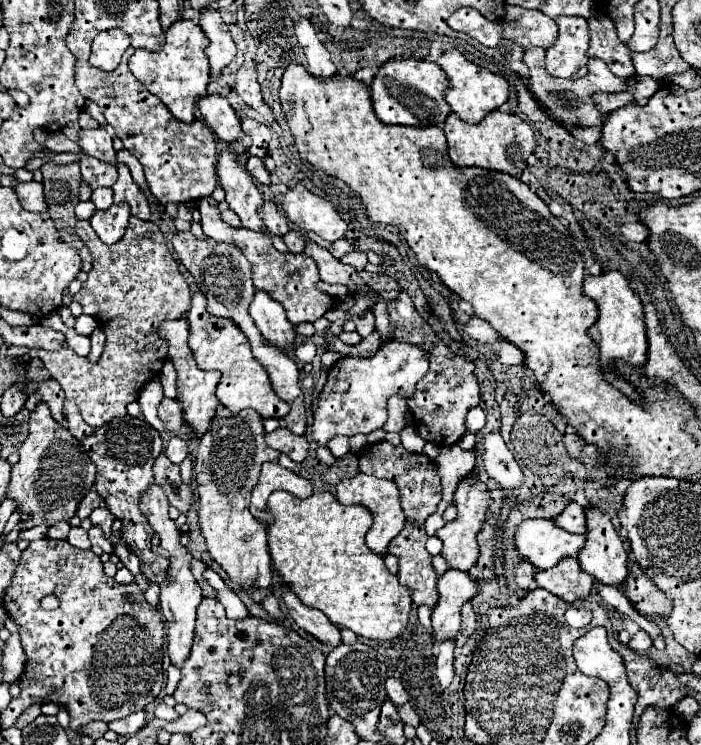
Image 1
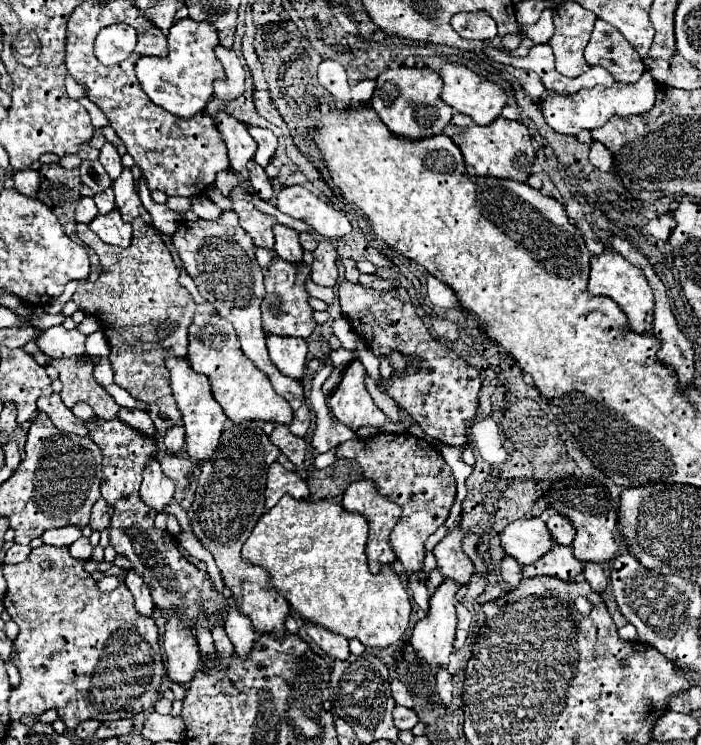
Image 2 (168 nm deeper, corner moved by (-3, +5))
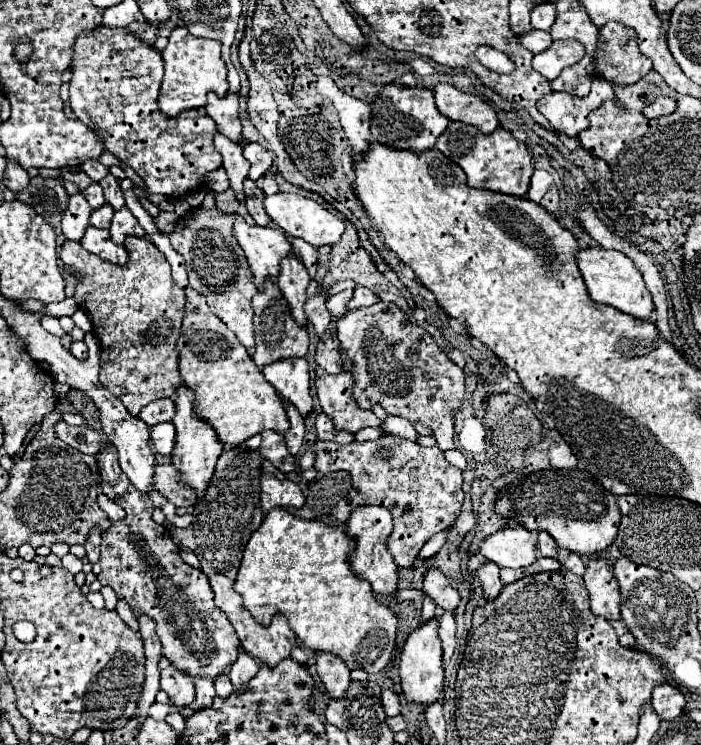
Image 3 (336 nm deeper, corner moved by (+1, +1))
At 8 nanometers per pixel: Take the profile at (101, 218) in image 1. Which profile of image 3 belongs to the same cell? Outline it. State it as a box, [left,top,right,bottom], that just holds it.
[81,225,129,265]

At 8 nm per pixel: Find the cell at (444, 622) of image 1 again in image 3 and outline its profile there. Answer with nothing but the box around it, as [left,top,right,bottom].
[399,619,443,703]

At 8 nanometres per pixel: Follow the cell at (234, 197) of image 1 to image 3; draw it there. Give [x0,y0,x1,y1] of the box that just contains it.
[233,215,291,287]

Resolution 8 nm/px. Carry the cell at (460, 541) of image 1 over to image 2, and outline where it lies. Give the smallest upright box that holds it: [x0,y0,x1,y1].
[433,523,473,587]

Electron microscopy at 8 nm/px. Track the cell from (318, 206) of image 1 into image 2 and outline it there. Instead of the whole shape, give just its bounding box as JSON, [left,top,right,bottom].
[275,185,351,239]

